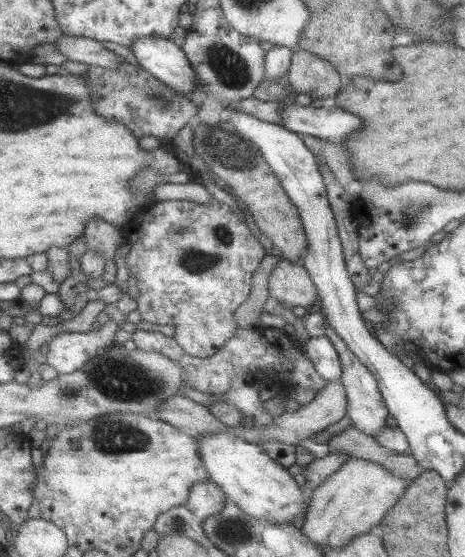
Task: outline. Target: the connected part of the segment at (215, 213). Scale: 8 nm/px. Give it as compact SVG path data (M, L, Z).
M214 198L205 204L190 200L156 201L146 213L146 217L136 219L136 223L128 227L126 239L130 241L130 249L126 262L121 261L128 266L129 275L136 279L139 294L135 302L140 321L174 324L172 337L188 355L211 356L233 336L237 326L234 309L249 294L251 277L265 255L264 248L248 230L244 219L238 219L227 204Z

